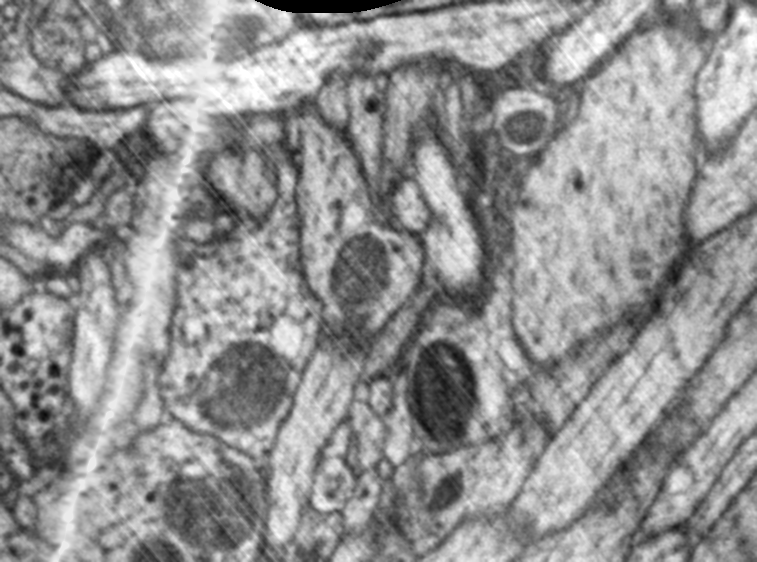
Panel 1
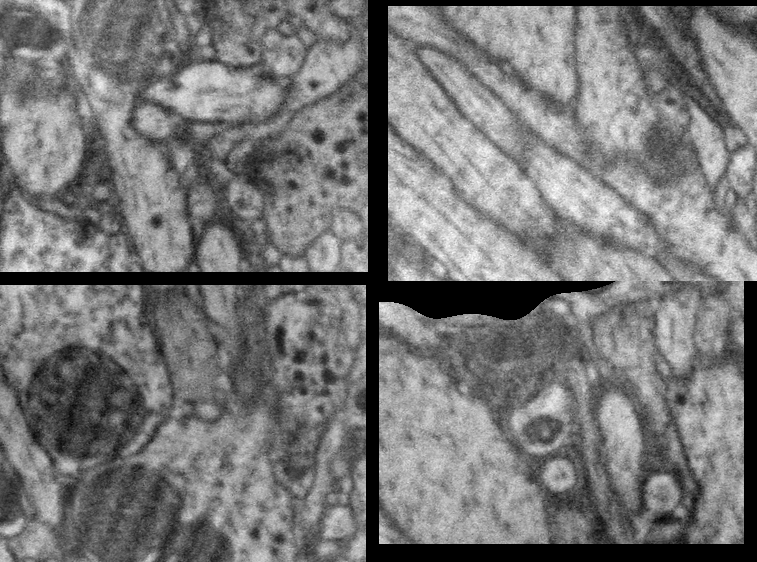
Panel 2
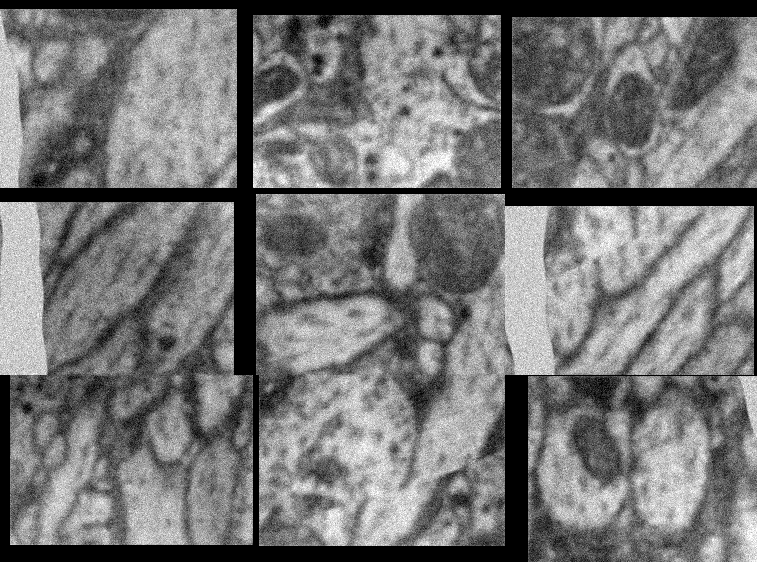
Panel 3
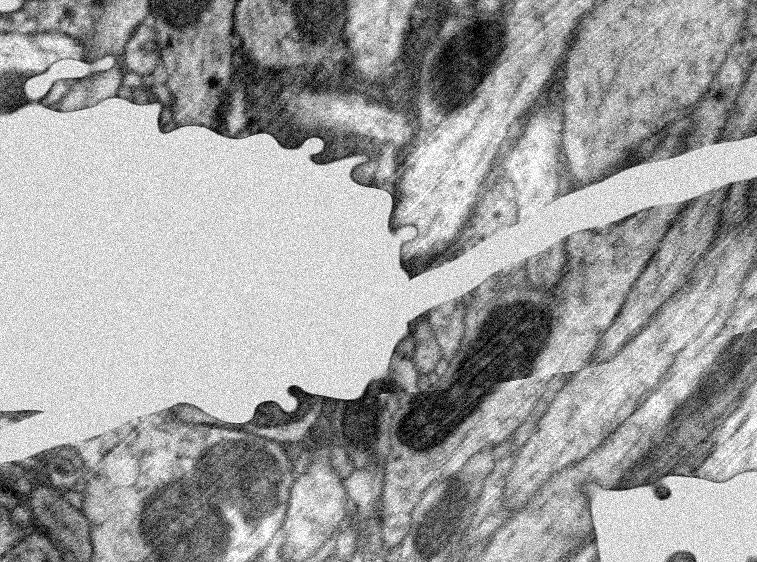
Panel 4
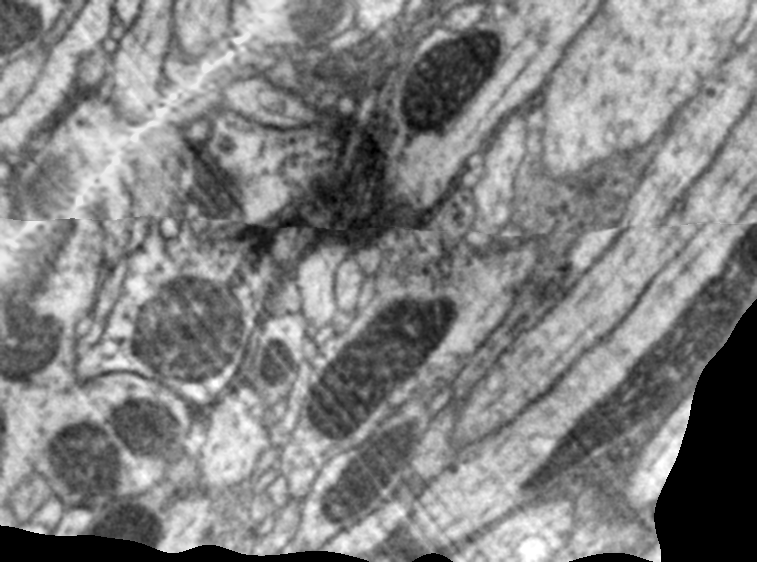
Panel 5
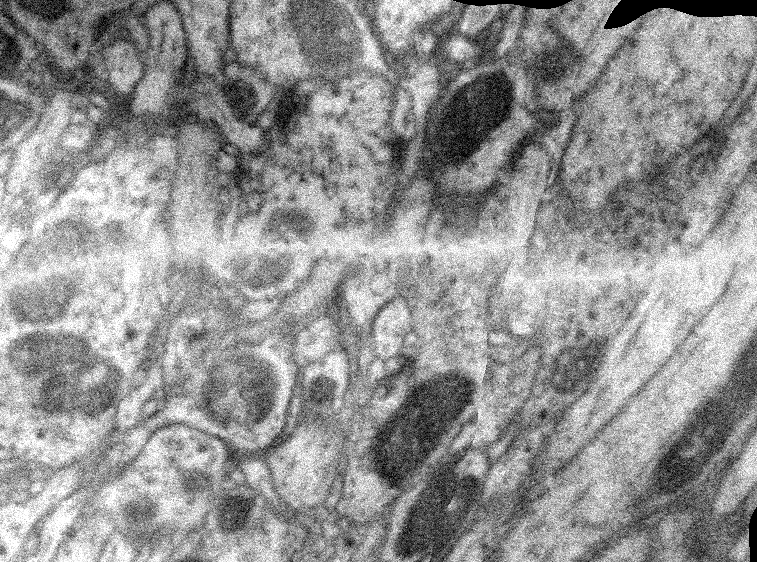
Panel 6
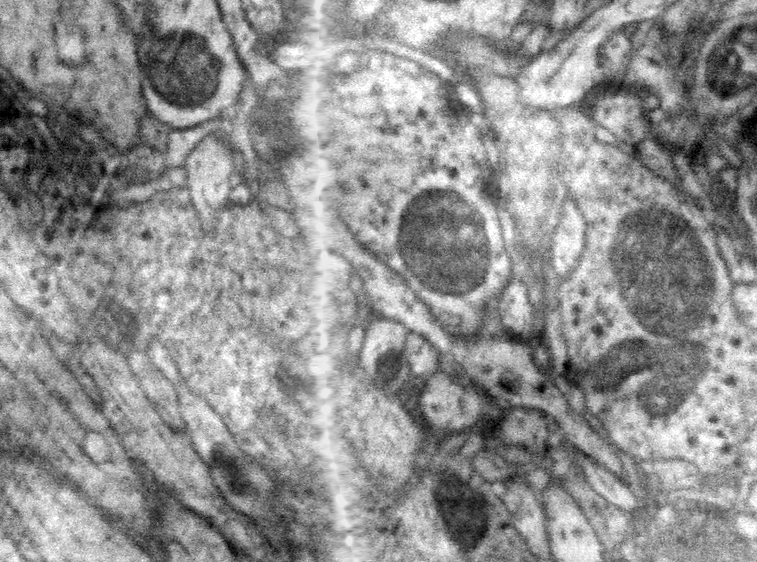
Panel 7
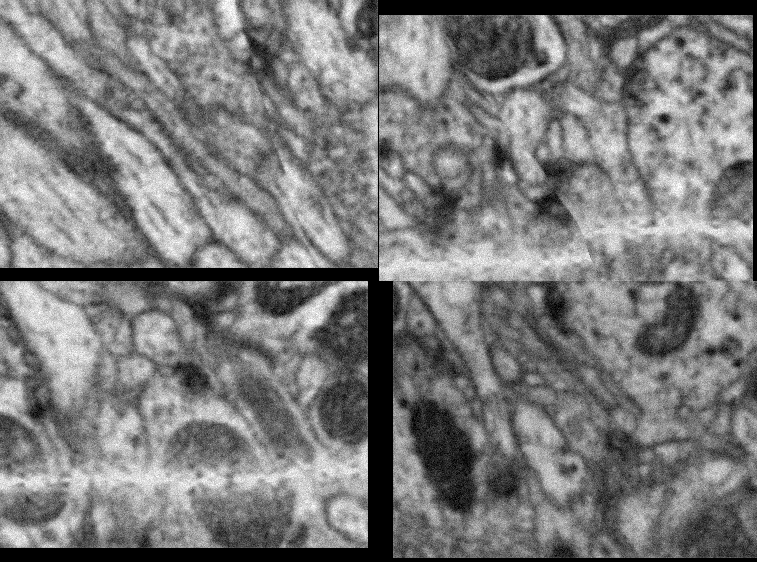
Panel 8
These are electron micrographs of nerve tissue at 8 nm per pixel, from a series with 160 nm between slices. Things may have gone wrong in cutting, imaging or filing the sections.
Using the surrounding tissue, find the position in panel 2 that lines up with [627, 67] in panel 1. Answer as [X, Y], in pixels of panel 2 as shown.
[414, 392]

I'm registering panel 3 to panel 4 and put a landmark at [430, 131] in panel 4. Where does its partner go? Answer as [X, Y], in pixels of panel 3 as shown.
[724, 552]

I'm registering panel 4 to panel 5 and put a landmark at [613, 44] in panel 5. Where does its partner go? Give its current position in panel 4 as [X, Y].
[630, 6]

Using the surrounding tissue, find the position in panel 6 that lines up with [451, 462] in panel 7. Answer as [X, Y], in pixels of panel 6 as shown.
[247, 466]

